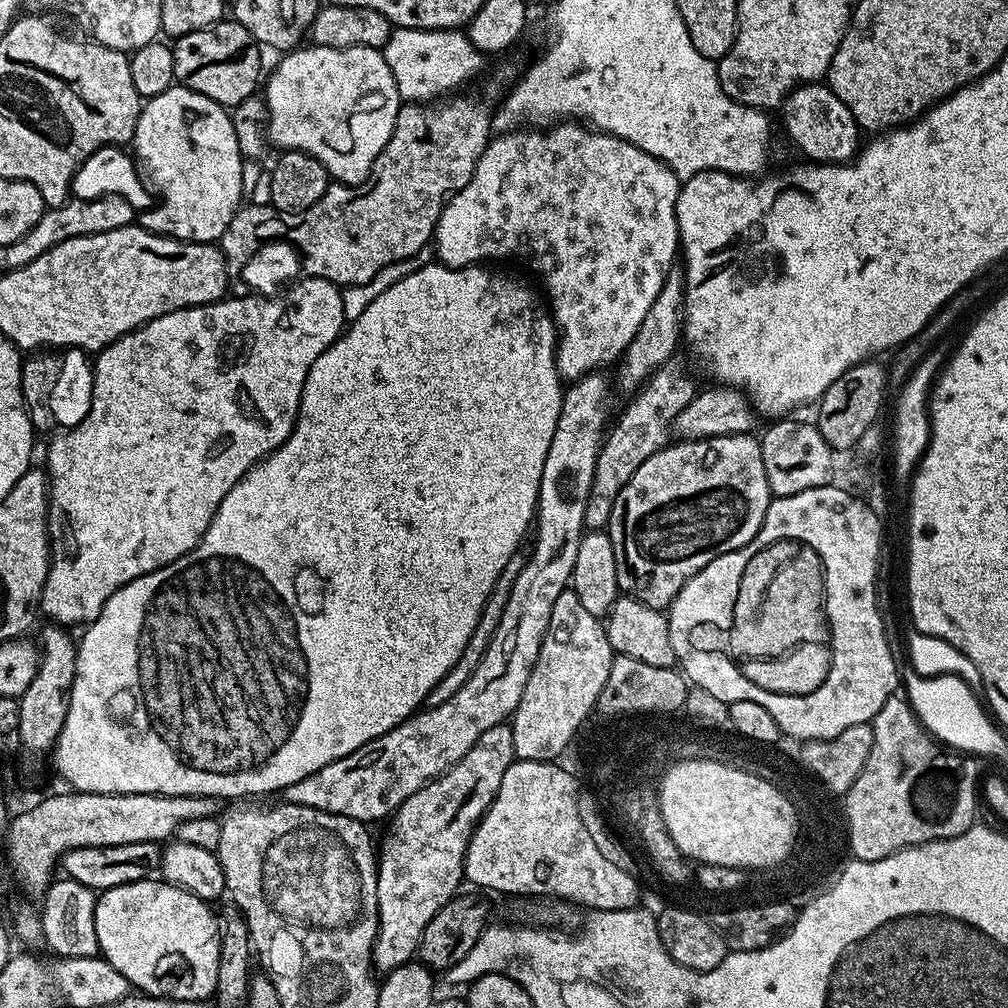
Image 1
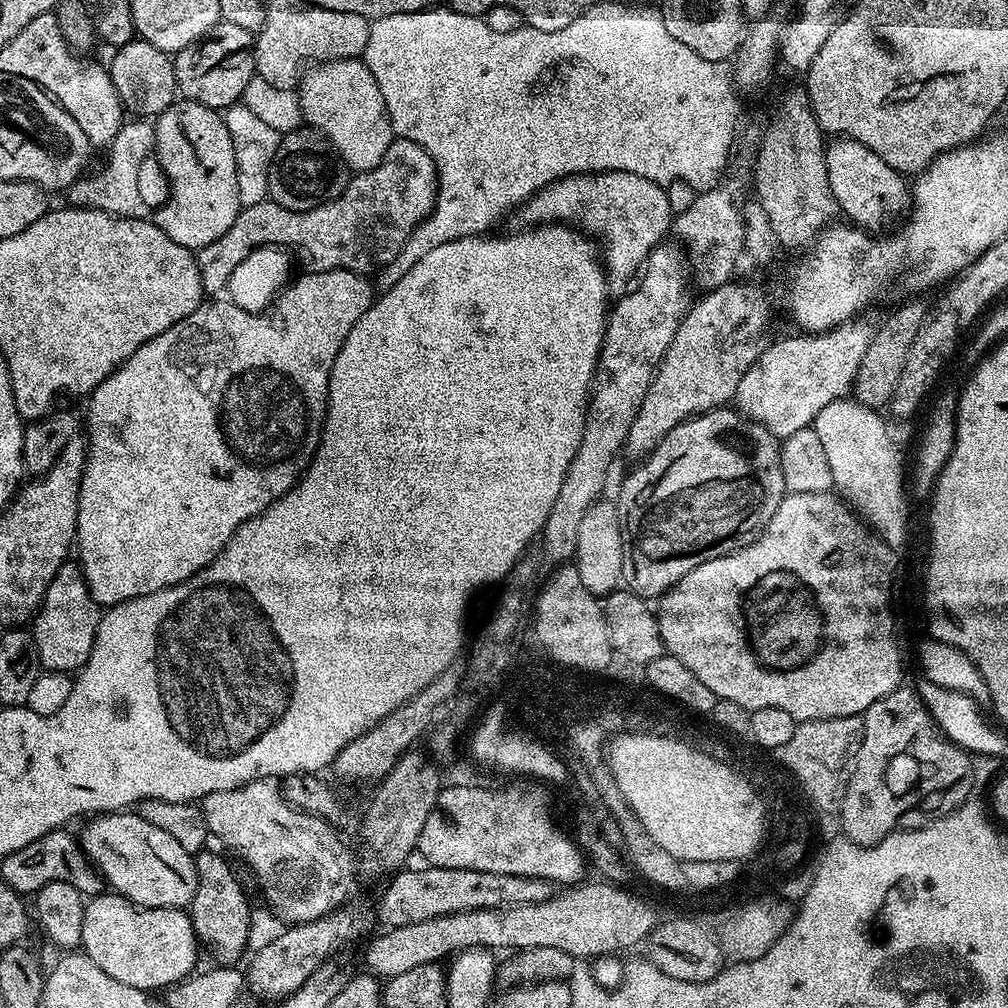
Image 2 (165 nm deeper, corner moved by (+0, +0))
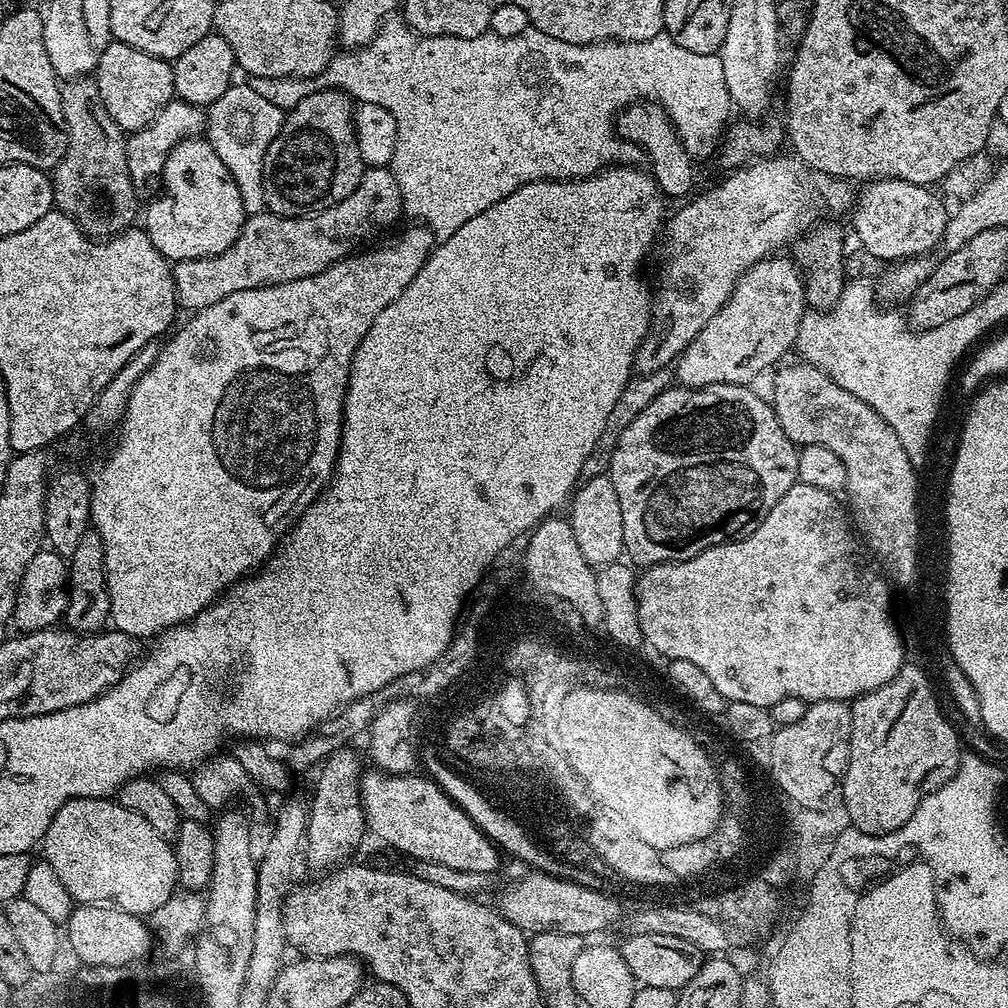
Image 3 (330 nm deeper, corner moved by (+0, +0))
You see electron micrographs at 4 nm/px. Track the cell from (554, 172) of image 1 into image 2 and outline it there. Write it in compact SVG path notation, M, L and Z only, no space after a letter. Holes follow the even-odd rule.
M586 172L578 176L564 176L553 184L539 188L533 196L524 201L523 212L529 225L559 222L575 226L598 242L602 249L602 263L607 275L612 278L626 275L631 268L639 269L647 261L656 245L669 235L674 215L668 193L661 185L650 182L650 178L642 178L630 172Z

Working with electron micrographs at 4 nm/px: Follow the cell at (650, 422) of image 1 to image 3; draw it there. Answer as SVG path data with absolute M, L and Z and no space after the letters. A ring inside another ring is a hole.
M773 254L750 266L722 310L698 330L698 338L675 361L674 369L680 379L677 381L685 388L711 384L748 386L771 364L779 365L785 359L784 352L798 344L798 326L806 311L804 284L805 279L791 255Z

